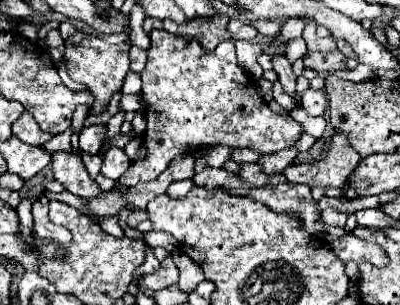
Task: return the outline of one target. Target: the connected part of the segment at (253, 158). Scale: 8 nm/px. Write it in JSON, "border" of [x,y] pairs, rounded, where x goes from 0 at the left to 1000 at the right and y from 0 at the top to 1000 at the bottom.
{"border":[[[585,482],[580,489],[580,528],[590,534],[640,534],[660,502],[650,495],[630,495],[620,482]]]}

